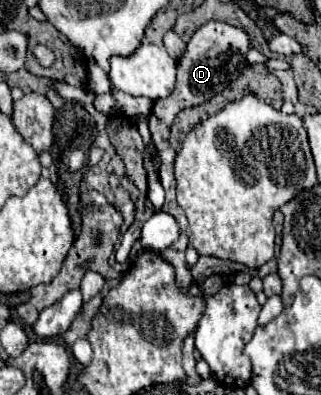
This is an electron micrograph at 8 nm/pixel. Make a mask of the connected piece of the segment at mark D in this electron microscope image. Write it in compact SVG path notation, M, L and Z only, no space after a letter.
M209 21L205 23L203 27L199 27L191 41L187 43L187 49L183 53L183 57L179 59L179 69L177 69L177 83L175 83L175 89L171 91L169 97L165 99L159 99L153 103L153 109L151 109L151 115L147 117L149 121L149 131L151 131L151 137L153 137L153 143L155 147L159 149L159 157L161 157L161 185L167 193L167 199L165 199L165 211L169 211L177 223L181 225L181 237L171 245L167 247L161 257L171 263L175 267L175 281L177 281L177 287L185 293L189 289L189 285L193 283L191 279L191 271L187 269L187 263L185 263L185 249L187 249L187 241L189 241L189 223L187 223L187 217L183 213L183 209L177 205L177 199L175 199L175 177L173 177L173 165L175 165L175 151L173 147L169 145L169 127L175 119L175 115L187 107L195 107L199 103L205 103L209 101L211 97L215 97L217 93L221 93L225 87L229 87L237 77L239 73L243 71L245 67L245 57L247 57L247 51L249 51L249 37L243 29L239 27L233 27L229 23L223 23L223 21Z

